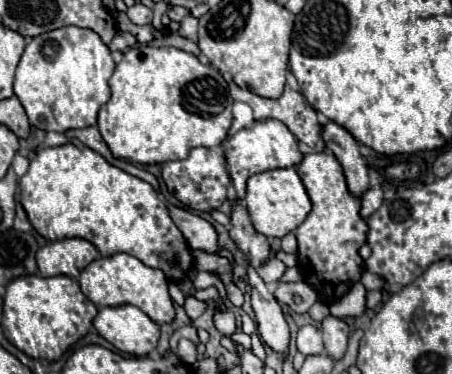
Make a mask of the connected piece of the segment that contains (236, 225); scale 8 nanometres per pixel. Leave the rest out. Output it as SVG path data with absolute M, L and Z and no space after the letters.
M233 202L233 214L231 214L231 238L237 242L239 250L249 256L253 266L263 266L263 262L271 256L271 244L269 238L263 234L257 234L253 228L247 208L241 202Z

